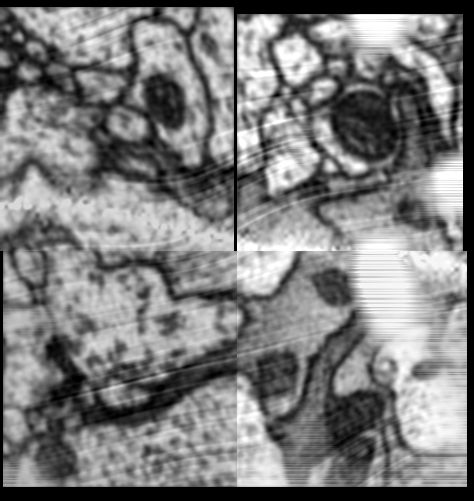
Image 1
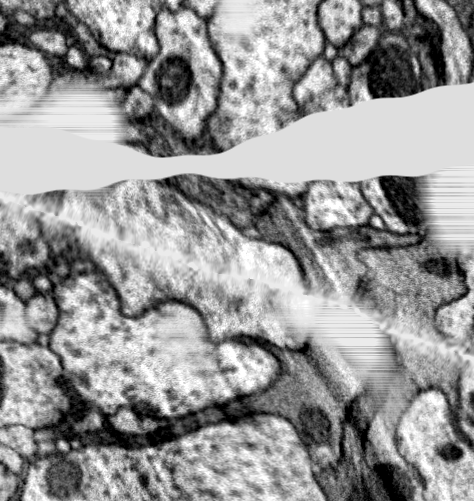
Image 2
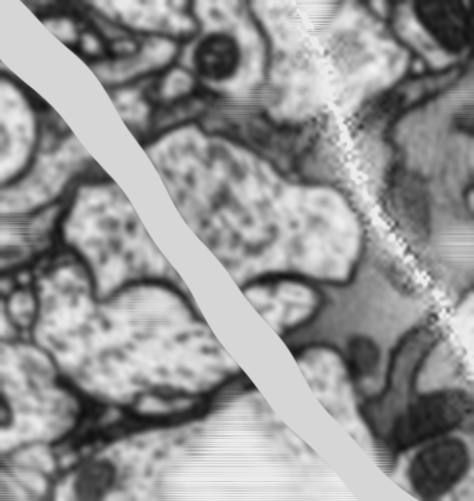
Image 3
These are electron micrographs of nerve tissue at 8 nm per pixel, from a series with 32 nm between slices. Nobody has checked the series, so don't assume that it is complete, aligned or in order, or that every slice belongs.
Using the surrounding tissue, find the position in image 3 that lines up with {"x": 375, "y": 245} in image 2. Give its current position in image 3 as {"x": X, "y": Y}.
{"x": 409, "y": 104}

